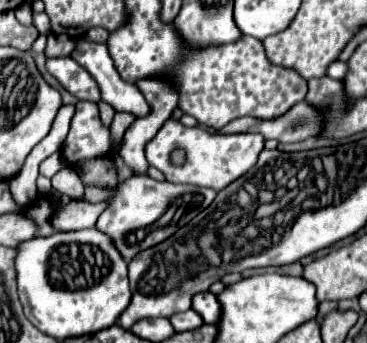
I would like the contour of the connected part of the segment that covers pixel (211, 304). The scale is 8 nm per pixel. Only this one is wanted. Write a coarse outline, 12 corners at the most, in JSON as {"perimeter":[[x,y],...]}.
{"perimeter":[[210,291],[192,299],[204,323],[218,325],[222,305]]}

